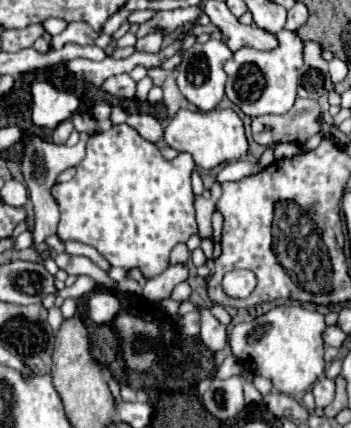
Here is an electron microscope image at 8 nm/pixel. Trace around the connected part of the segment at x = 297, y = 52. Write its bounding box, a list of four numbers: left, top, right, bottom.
[225,30,303,118]

